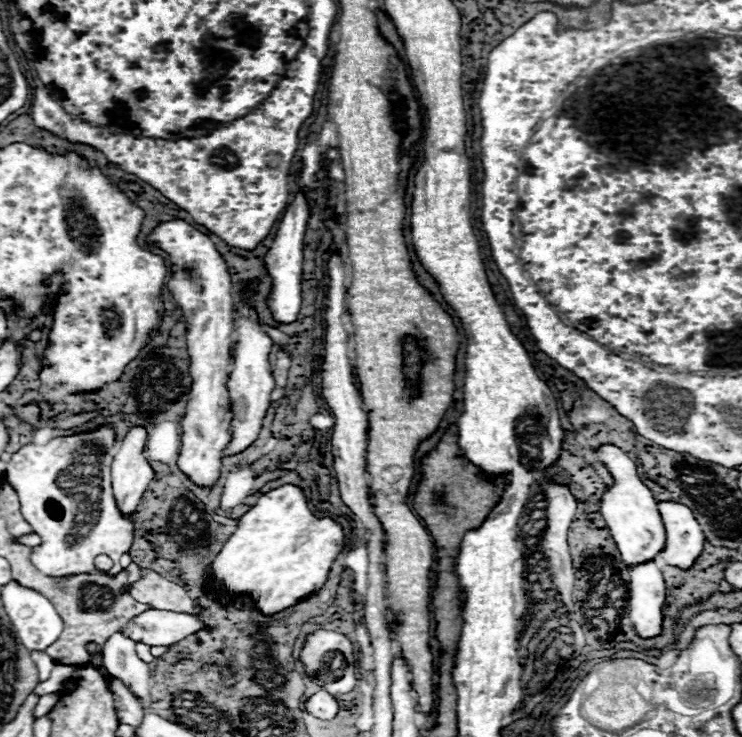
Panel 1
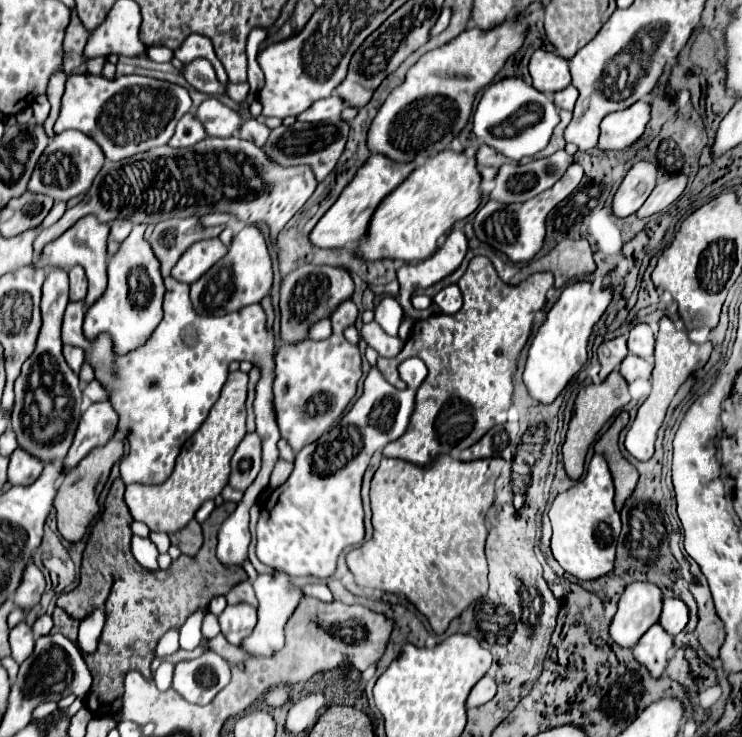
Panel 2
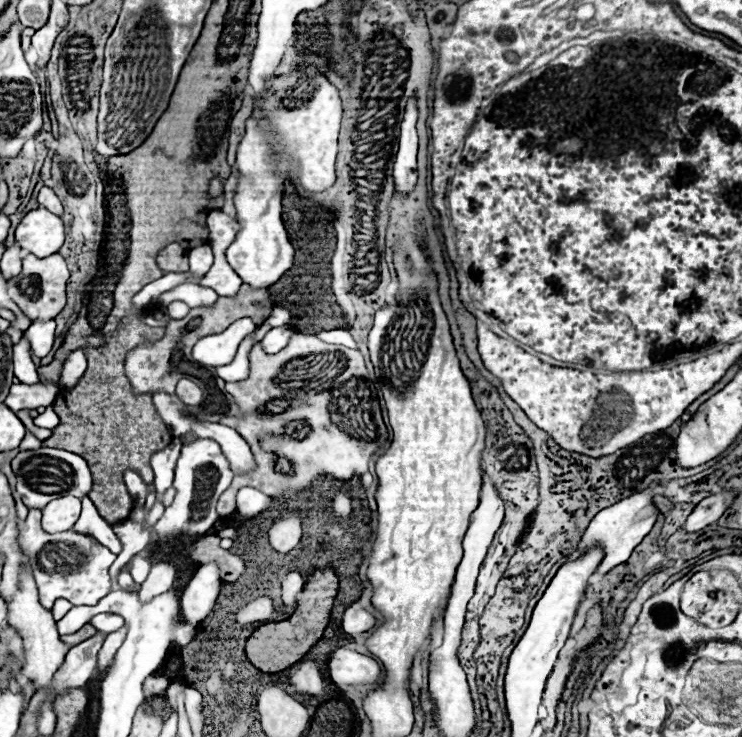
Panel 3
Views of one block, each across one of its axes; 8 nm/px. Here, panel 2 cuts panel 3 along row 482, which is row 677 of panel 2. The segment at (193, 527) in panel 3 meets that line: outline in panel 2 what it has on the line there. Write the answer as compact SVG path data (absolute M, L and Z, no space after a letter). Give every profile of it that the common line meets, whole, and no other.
M206 652L196 660L176 664L172 688L188 702L206 706L230 682L230 668L224 658Z

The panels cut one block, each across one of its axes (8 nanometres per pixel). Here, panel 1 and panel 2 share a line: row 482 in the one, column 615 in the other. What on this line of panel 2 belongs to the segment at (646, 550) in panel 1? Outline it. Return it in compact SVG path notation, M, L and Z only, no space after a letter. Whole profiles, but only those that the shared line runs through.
M648 582L628 584L610 624L610 638L622 648L632 648L658 622L660 610L662 592L658 586Z

